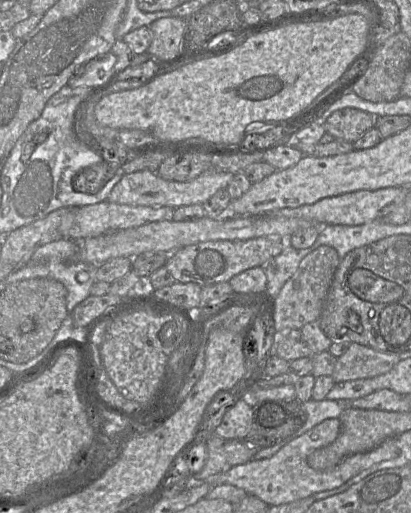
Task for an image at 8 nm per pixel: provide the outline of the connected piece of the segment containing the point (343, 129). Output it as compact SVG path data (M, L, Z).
M346 107L331 113L324 127L334 138L353 143L375 127L375 116L360 109Z

